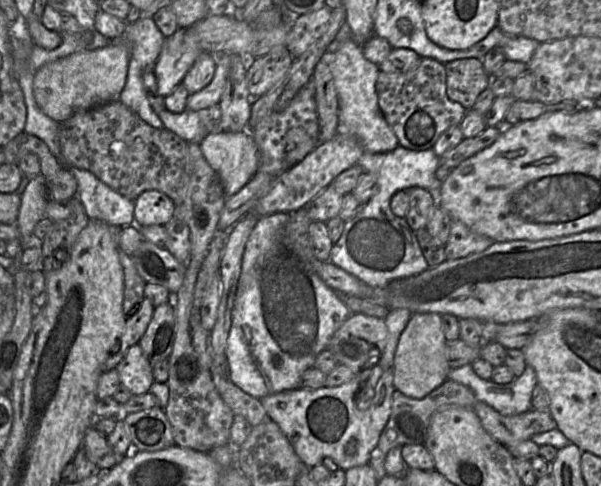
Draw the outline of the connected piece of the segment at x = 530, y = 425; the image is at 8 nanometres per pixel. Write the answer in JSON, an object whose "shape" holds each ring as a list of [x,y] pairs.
{"shape":[[[477,401],[473,409],[487,433],[505,447],[516,445],[525,440],[531,440],[534,435],[557,427],[549,411],[543,412],[531,409],[518,415],[504,416],[482,401]]]}

